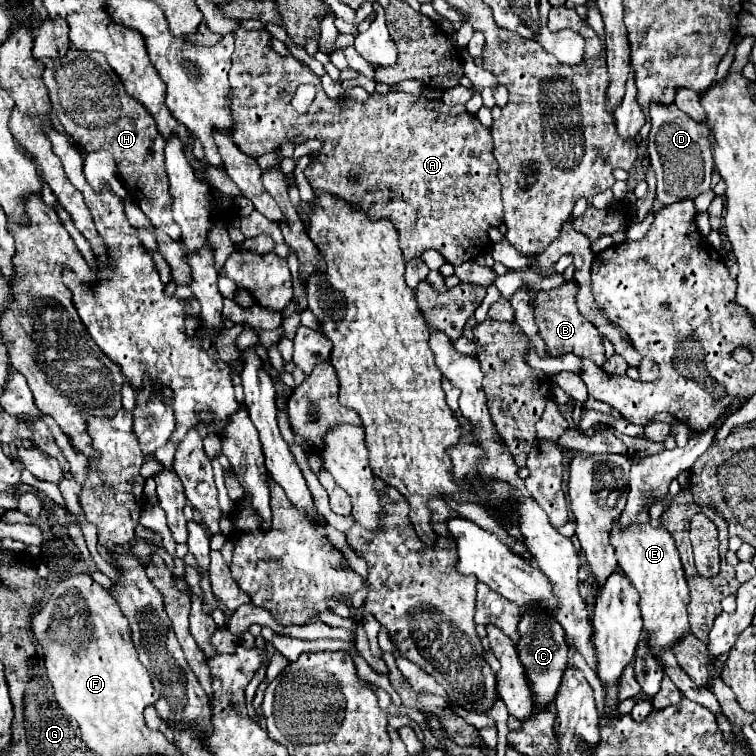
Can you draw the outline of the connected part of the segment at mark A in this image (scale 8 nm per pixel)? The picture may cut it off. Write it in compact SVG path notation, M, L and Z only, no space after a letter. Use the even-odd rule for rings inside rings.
M235 30L235 52L233 66L229 70L231 84L231 114L233 128L231 140L245 152L247 156L259 156L271 152L285 144L287 140L295 140L297 144L307 138L323 138L325 146L321 152L315 152L313 164L305 170L313 188L337 192L339 198L349 200L363 206L363 210L375 218L391 218L399 236L401 250L405 262L421 256L427 248L439 250L447 262L453 266L463 264L479 254L487 252L489 236L487 230L491 226L499 226L503 220L503 204L501 204L501 182L497 180L497 160L493 160L493 140L489 128L481 126L481 122L465 110L465 106L445 106L439 100L429 100L425 96L413 96L405 92L389 92L389 94L371 94L367 102L355 102L347 98L331 100L323 88L321 80L293 56L279 56L271 48L273 36L267 30ZM299 84L317 86L317 96L311 102L311 110L299 114L291 106L291 98Z

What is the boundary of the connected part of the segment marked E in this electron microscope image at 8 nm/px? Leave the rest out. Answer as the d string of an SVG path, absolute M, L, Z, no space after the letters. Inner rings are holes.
M615 520L611 544L615 548L619 568L631 578L635 590L639 592L639 608L643 616L643 626L649 634L649 646L655 654L659 652L659 648L673 646L675 640L689 632L689 586L671 532L663 526L655 528L651 524L629 524L629 528L621 528L621 522Z

